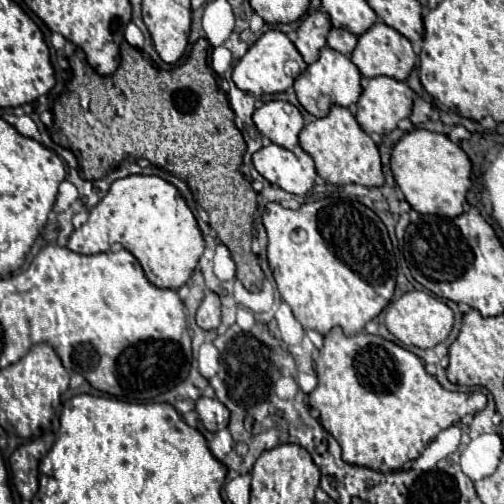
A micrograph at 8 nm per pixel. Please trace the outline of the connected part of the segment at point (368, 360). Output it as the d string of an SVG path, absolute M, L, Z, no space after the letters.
M333 328L325 336L325 346L319 350L315 360L315 370L319 384L309 394L309 404L321 412L319 420L323 428L341 444L345 462L377 472L391 472L419 458L441 430L457 424L463 416L481 412L487 406L487 396L483 392L445 390L435 376L425 372L423 362L413 352L367 332L345 336L341 328Z

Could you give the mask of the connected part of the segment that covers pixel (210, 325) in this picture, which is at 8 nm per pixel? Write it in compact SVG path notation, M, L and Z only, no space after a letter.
M215 292L205 294L195 318L203 330L213 330L221 324L221 300Z

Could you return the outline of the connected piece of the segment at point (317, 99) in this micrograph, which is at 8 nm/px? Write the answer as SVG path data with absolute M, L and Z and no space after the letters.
M325 46L321 50L319 60L309 64L307 70L295 80L295 92L297 92L297 98L299 98L301 106L317 118L327 116L327 112L333 104L339 104L339 106L345 106L345 108L349 108L351 104L357 104L357 100L361 96L361 90L363 88L361 88L359 68L351 62L349 56L337 52L329 46Z

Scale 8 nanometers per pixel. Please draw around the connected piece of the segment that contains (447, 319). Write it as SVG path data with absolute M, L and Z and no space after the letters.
M411 290L403 294L401 298L389 302L389 306L385 308L385 326L395 338L399 338L407 346L417 346L417 348L437 346L449 336L449 332L453 330L453 322L455 322L455 314L445 302L441 302L433 294L419 290Z

